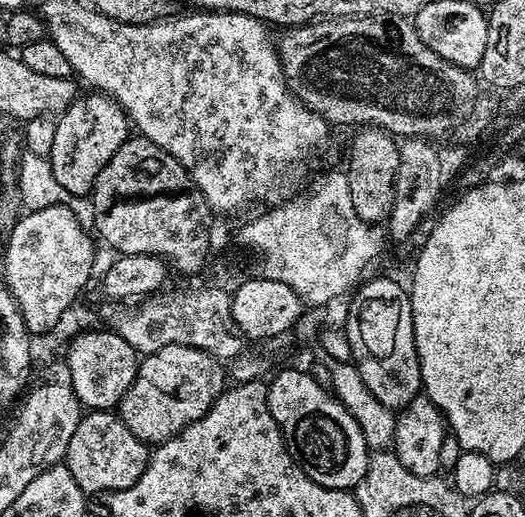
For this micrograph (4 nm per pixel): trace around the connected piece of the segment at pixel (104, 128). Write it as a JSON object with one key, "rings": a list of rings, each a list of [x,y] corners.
{"rings":[[[92,91],[89,94],[89,97],[81,96],[59,114],[50,154],[54,178],[66,191],[80,197],[91,194],[102,167],[106,167],[114,151],[130,136],[128,115],[120,104],[107,93]]]}

